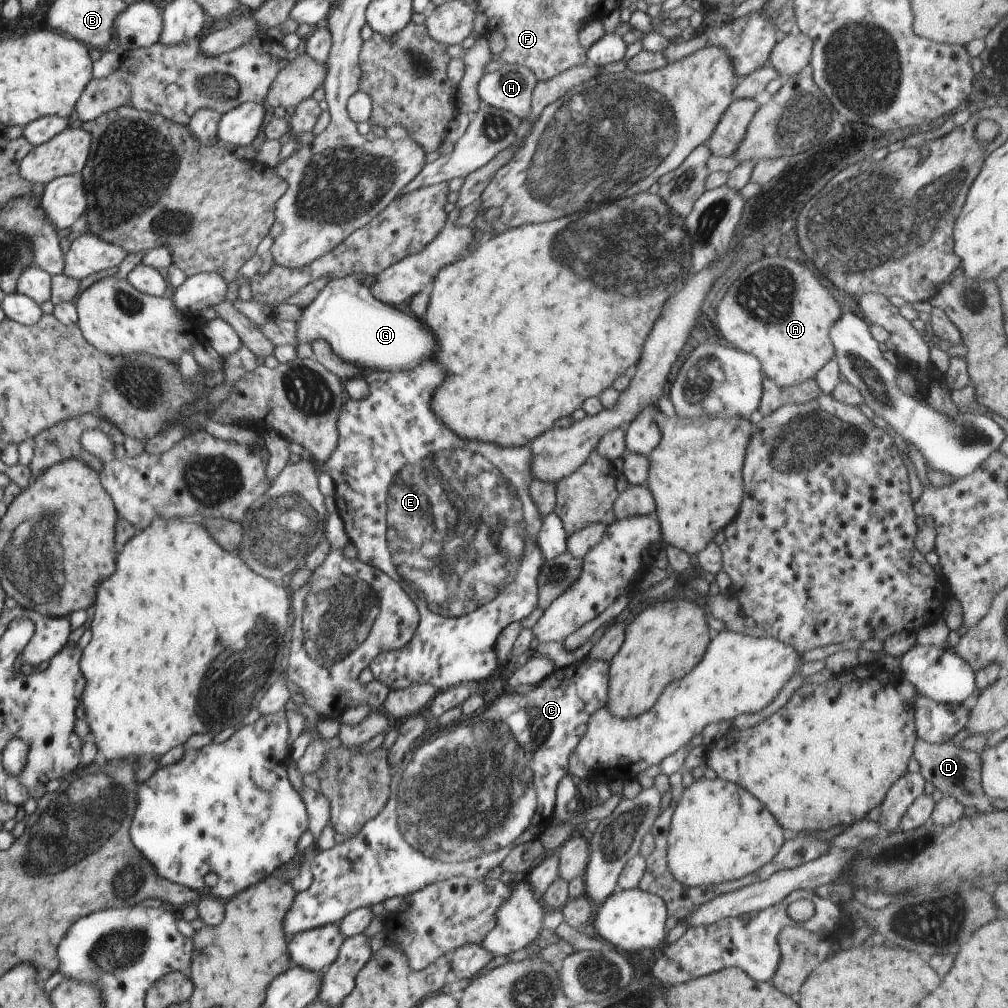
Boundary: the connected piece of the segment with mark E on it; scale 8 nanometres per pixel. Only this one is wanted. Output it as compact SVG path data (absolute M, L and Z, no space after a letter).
M424 362L424 366L418 366L416 370L398 370L398 372L374 370L363 375L370 386L369 394L362 399L346 398L337 421L339 442L332 455L324 462L322 472L327 473L334 480L335 511L344 522L348 539L358 549L358 560L374 566L398 583L416 604L420 614L419 628L411 642L399 650L381 653L368 667L374 679L390 690L404 689L416 684L432 684L438 691L446 691L461 683L475 686L481 680L484 682L490 679L501 666L495 652L495 645L502 630L512 622L524 620L538 606L538 576L547 560L538 546L538 532L543 526L543 517L529 492L530 483L534 479L531 472L532 452L528 446L502 448L502 446L486 444L478 440L464 440L456 436L452 430L448 430L448 426L440 422L440 418L436 418L436 414L432 412L434 390L448 378L446 368L438 362Z

